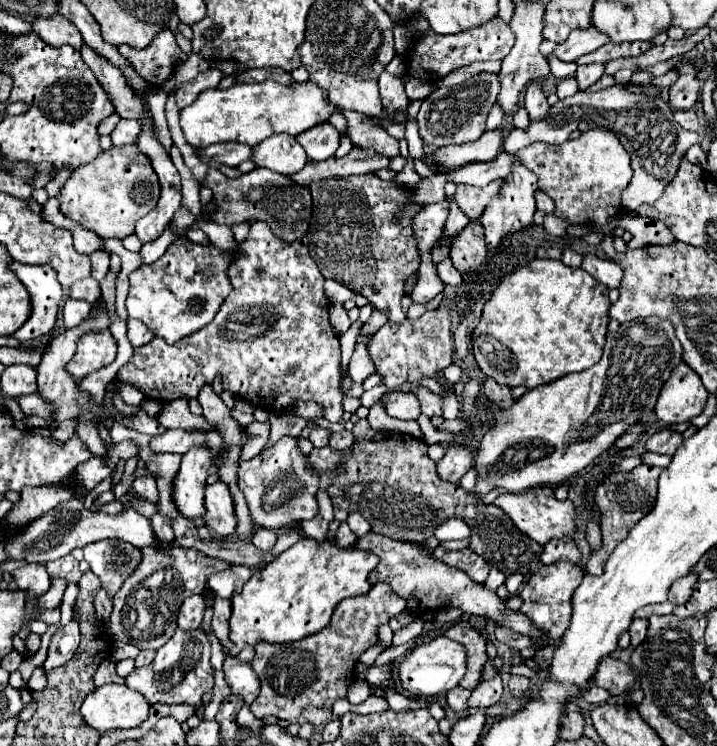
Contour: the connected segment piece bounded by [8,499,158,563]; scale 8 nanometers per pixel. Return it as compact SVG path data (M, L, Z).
M74 499L58 505L56 509L52 509L52 513L40 517L40 521L32 521L32 525L28 525L28 529L24 529L20 537L12 539L12 545L8 545L8 557L14 561L24 559L30 563L48 563L72 553L72 549L76 547L84 547L86 543L100 539L122 539L136 547L152 547L158 543L150 519L140 515L134 507L124 507L122 513L108 515L100 511L90 511L80 499Z

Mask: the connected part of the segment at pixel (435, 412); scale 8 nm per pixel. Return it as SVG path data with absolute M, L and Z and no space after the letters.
M420 389L420 393L416 393L422 405L422 413L428 417L442 416L442 397L434 395L428 389Z

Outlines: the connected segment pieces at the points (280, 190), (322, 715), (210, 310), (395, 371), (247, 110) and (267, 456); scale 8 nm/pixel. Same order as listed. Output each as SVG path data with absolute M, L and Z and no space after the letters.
M256 167L250 173L244 173L236 179L224 177L218 169L208 169L208 175L204 179L204 185L212 189L214 197L214 209L210 211L210 221L224 223L232 227L234 223L254 223L254 221L266 221L274 237L284 241L298 241L304 239L310 225L312 215L312 197L310 191L292 181L288 175Z
M376 583L368 593L352 599L344 599L336 605L330 623L316 633L316 637L308 637L304 641L296 641L292 645L256 645L256 655L252 659L252 667L256 667L256 673L260 677L260 695L250 705L250 711L256 717L264 715L276 715L280 719L286 719L290 723L306 723L310 721L314 727L326 725L332 721L332 703L338 697L346 697L346 689L352 683L352 667L360 659L360 655L372 647L378 639L378 625L388 623L390 617L402 613L406 609L406 601L402 601L390 585Z
M188 237L176 239L158 261L140 265L130 273L130 291L126 299L128 315L142 321L154 335L166 339L170 345L200 331L208 321L212 321L232 291L226 271L234 257L236 253L226 255L214 245L202 249Z
M442 303L440 307L422 313L418 319L406 317L402 323L388 321L376 331L376 335L368 343L368 355L374 363L376 373L382 377L382 385L388 389L388 393L400 391L404 383L418 385L424 377L432 377L442 387L452 387L452 383L442 373L454 357L450 325L450 307Z
M276 81L236 83L224 91L206 89L204 93L200 93L192 105L180 111L180 127L186 141L194 149L226 141L254 147L274 133L298 135L318 123L324 123L328 121L332 111L336 111L336 107L328 103L328 95L310 81L298 83L296 89L284 87Z
M282 437L260 455L242 461L238 469L238 485L250 507L254 525L280 529L318 515L316 493L320 487L318 475L308 471L308 457L298 447L298 437Z

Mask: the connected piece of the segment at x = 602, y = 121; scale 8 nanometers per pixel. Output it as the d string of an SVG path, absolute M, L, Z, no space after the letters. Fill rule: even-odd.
M612 85L604 91L598 93L582 93L578 91L572 97L566 97L558 101L554 107L550 107L550 117L544 121L532 121L528 131L522 129L512 129L504 137L504 151L516 153L518 149L536 143L536 141L546 141L546 143L562 143L568 139L568 135L578 127L580 121L590 121L596 123L598 127L610 129L618 135L620 143L626 147L630 155L630 165L634 169L634 177L626 191L622 193L622 207L628 211L638 209L642 203L650 203L648 195L660 195L668 181L674 177L674 169L678 167L682 155L688 151L690 145L700 143L700 135L694 131L684 131L676 121L674 121L674 109L670 103L656 95L646 95L646 93L632 93L626 89L626 85ZM664 151L664 155L672 159L652 159L654 153L658 155Z

